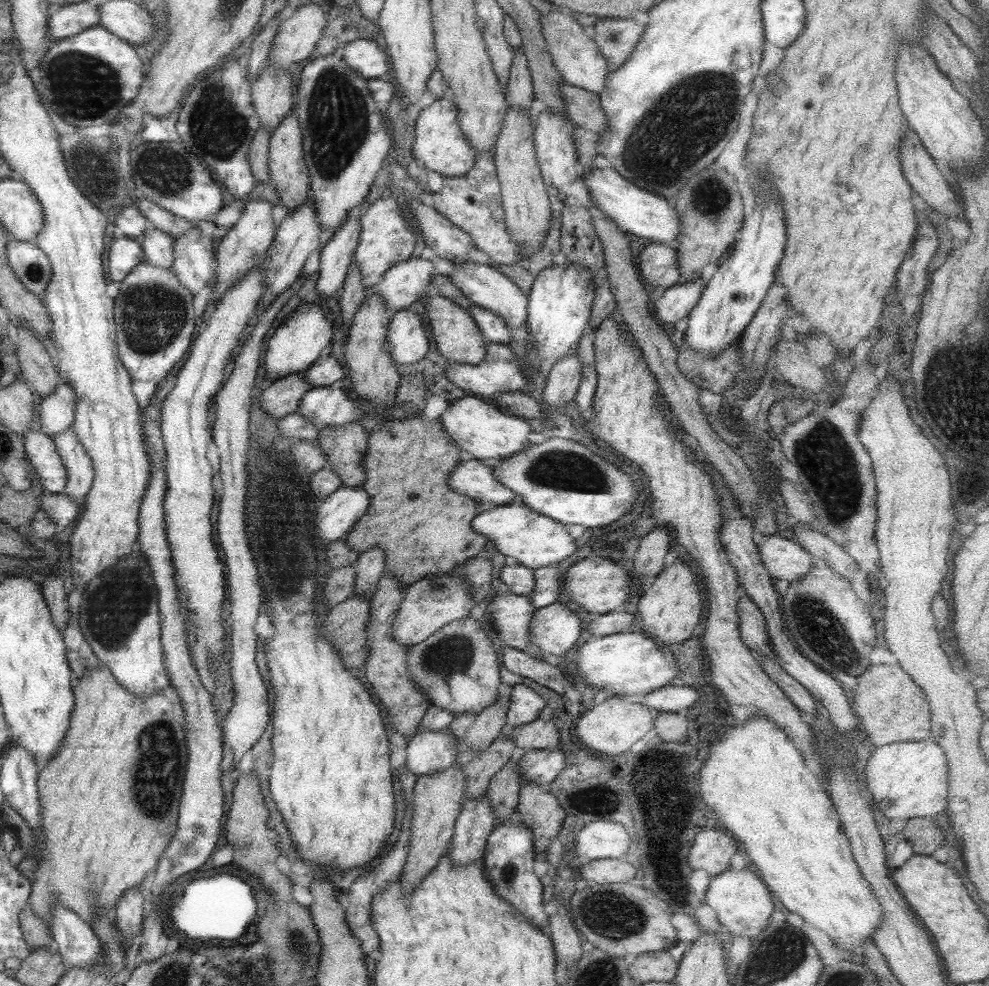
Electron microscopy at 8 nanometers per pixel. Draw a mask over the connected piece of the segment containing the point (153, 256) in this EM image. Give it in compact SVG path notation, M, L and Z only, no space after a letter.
M145 222L143 234L138 241L141 245L142 262L147 262L154 268L170 270L171 262L173 262L173 251L171 251L173 239L169 234L155 230Z

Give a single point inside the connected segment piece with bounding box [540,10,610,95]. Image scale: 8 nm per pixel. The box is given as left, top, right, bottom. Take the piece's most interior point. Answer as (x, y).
(577, 59)

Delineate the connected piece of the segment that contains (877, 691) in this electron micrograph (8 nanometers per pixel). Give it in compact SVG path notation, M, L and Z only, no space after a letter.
M898 663L869 665L855 679L857 688L849 697L851 711L860 732L873 746L920 741L930 736L930 712L925 695Z

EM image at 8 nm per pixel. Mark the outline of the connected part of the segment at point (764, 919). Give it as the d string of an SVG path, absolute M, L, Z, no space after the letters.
M728 868L712 877L703 903L714 910L723 935L728 940L731 937L755 938L765 928L773 912L773 902L765 884L760 877L746 868L737 871Z

